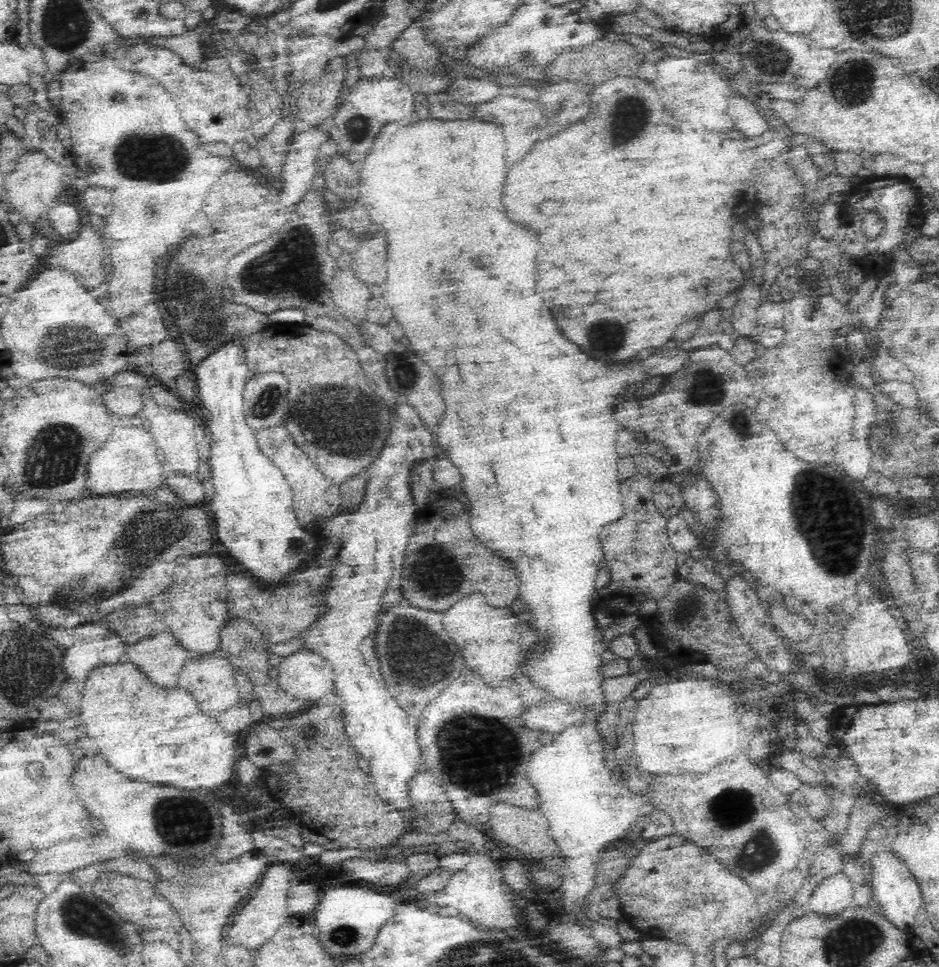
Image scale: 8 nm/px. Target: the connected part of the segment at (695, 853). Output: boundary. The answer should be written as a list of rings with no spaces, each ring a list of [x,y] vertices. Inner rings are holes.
[[[670,835],[643,844],[638,848],[638,854],[629,860],[626,872],[622,876],[624,878],[620,877],[618,880],[618,886],[620,886],[618,898],[621,902],[623,919],[641,931],[642,936],[676,941],[690,948],[690,942],[696,942],[696,938],[700,940],[700,936],[708,942],[714,942],[728,935],[744,938],[746,932],[756,930],[760,924],[760,910],[758,910],[758,902],[756,902],[752,886],[740,876],[736,876],[726,864],[720,864],[714,849],[684,840],[682,836]],[[664,850],[668,850],[670,858],[674,856],[674,852],[676,854],[680,852],[684,858],[682,862],[684,866],[668,866],[668,872],[666,868],[660,868],[658,860]]]

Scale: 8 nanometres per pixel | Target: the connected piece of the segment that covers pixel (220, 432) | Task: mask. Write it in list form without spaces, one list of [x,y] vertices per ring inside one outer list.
[[[230,342],[224,348],[220,348],[217,354],[212,354],[205,362],[196,368],[195,386],[198,393],[197,401],[202,402],[208,409],[206,419],[206,432],[212,439],[212,482],[214,482],[214,504],[212,504],[213,520],[216,520],[216,536],[220,542],[220,548],[226,546],[226,556],[234,562],[242,565],[247,571],[258,574],[264,582],[278,582],[284,578],[284,574],[298,568],[302,562],[310,559],[314,554],[312,548],[314,540],[306,526],[297,519],[292,500],[292,490],[286,486],[284,472],[270,460],[264,452],[260,452],[261,444],[254,434],[254,429],[246,422],[243,413],[243,392],[245,384],[252,376],[248,372],[244,361],[244,355],[240,354],[240,342]]]

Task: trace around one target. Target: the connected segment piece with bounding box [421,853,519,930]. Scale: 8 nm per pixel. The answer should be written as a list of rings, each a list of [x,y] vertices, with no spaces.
[[[476,853],[471,855],[470,862],[463,869],[454,871],[436,892],[424,894],[421,902],[429,903],[440,911],[451,911],[460,916],[468,916],[475,924],[502,930],[519,924],[511,897],[502,890],[502,886],[504,886],[504,878],[496,864],[496,855]]]

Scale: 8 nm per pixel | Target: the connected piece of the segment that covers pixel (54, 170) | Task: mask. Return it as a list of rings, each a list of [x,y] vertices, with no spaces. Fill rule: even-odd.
[[[42,148],[23,150],[16,161],[11,174],[6,174],[3,187],[7,189],[8,206],[22,215],[25,222],[34,223],[58,200],[60,192],[66,186],[64,168],[53,160]]]

